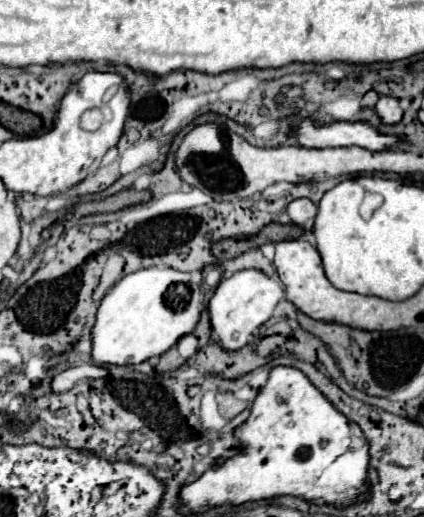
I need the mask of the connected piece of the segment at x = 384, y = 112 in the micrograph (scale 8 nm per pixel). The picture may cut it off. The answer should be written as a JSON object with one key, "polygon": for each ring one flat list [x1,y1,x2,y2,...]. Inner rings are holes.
{"polygon":[[382,96,376,102,374,110,382,118,382,122,386,122,386,124,396,124,396,122,402,120,402,108,398,106,398,100,392,98,392,96]]}

